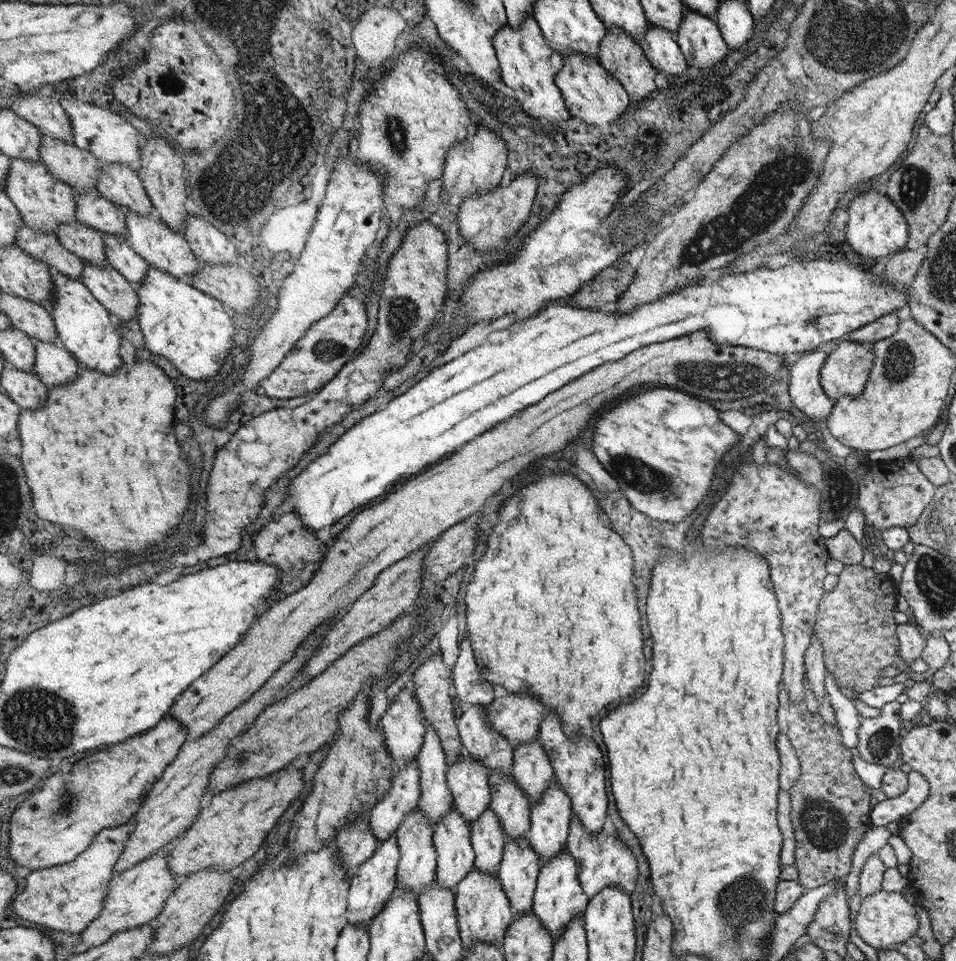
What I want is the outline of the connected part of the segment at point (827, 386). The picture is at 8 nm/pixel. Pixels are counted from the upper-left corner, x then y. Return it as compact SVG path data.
M839 342L839 346L825 358L819 372L823 394L833 402L843 396L857 398L863 392L873 362L875 354L871 352L871 344Z

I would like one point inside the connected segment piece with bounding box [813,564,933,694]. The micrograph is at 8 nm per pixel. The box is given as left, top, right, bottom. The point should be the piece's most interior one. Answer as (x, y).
(855, 627)

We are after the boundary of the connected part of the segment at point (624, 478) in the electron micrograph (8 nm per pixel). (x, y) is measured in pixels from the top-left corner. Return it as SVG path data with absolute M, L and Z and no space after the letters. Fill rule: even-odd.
M651 388L635 396L625 396L609 408L605 408L603 412L599 412L593 424L591 446L593 454L609 472L609 476L613 476L617 484L621 484L625 498L631 502L635 510L659 522L681 524L707 494L715 466L731 448L735 448L739 440L741 436L735 430L731 430L721 420L721 412L711 408L709 404L699 402L697 398L677 390Z

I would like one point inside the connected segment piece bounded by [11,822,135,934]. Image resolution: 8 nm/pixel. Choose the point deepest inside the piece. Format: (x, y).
(69, 897)

